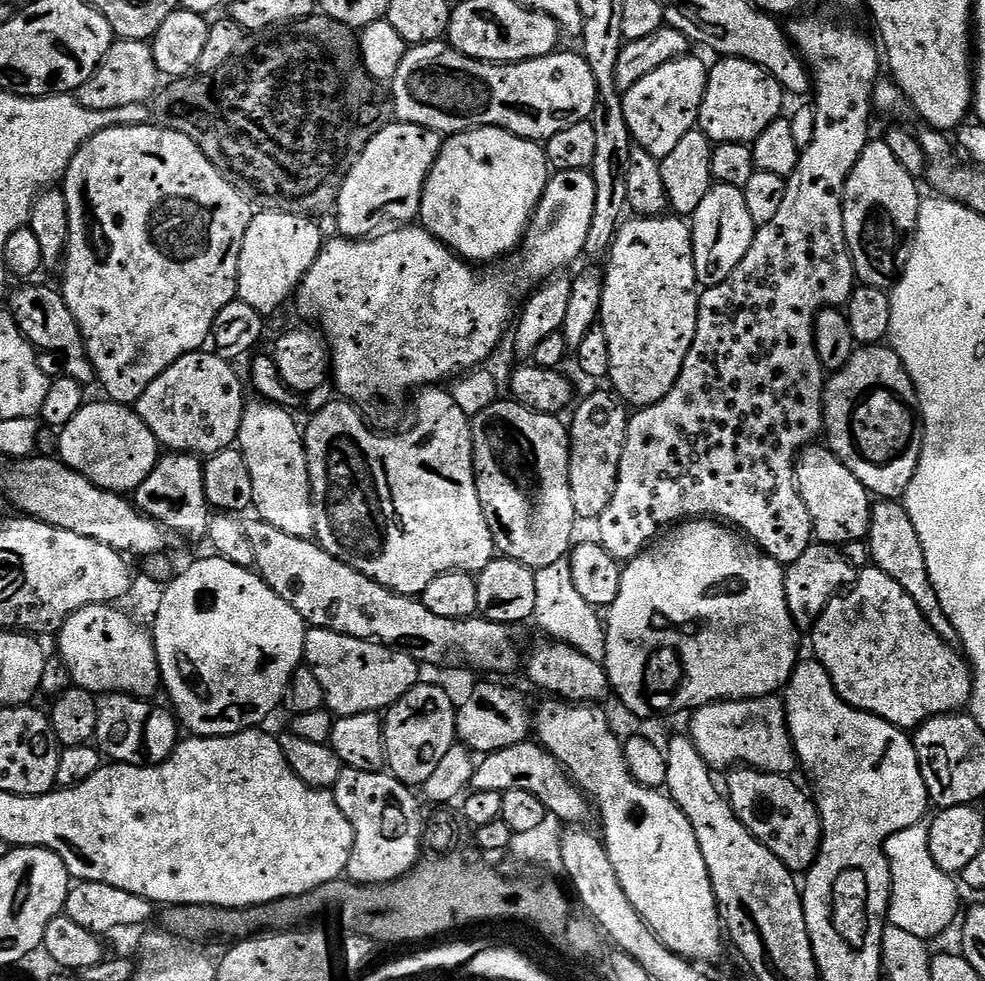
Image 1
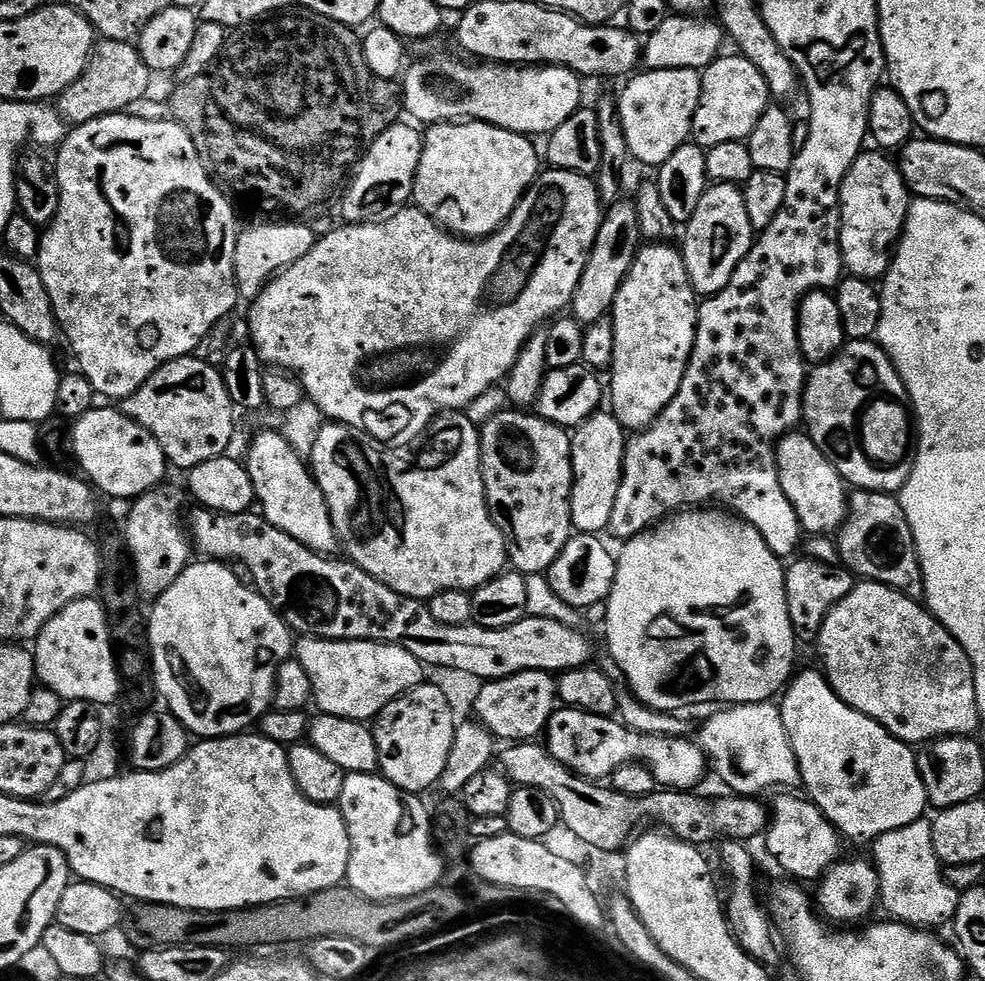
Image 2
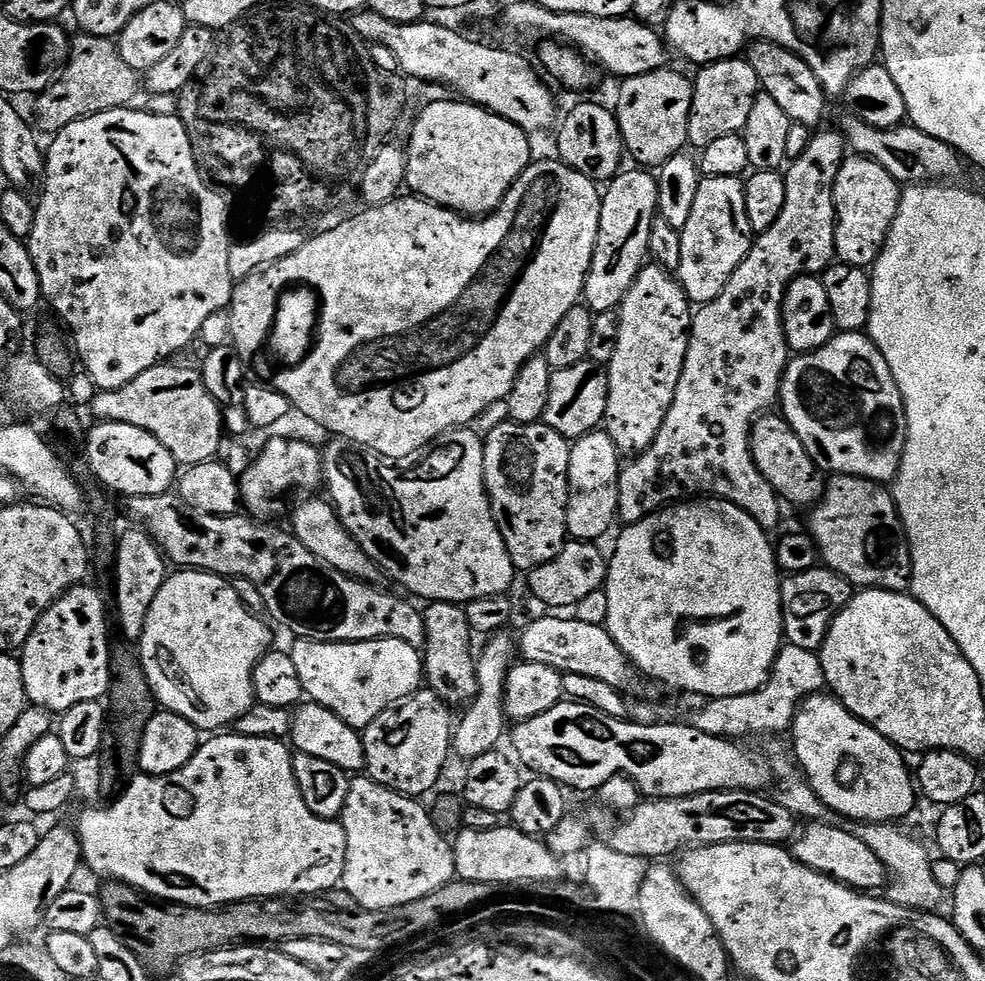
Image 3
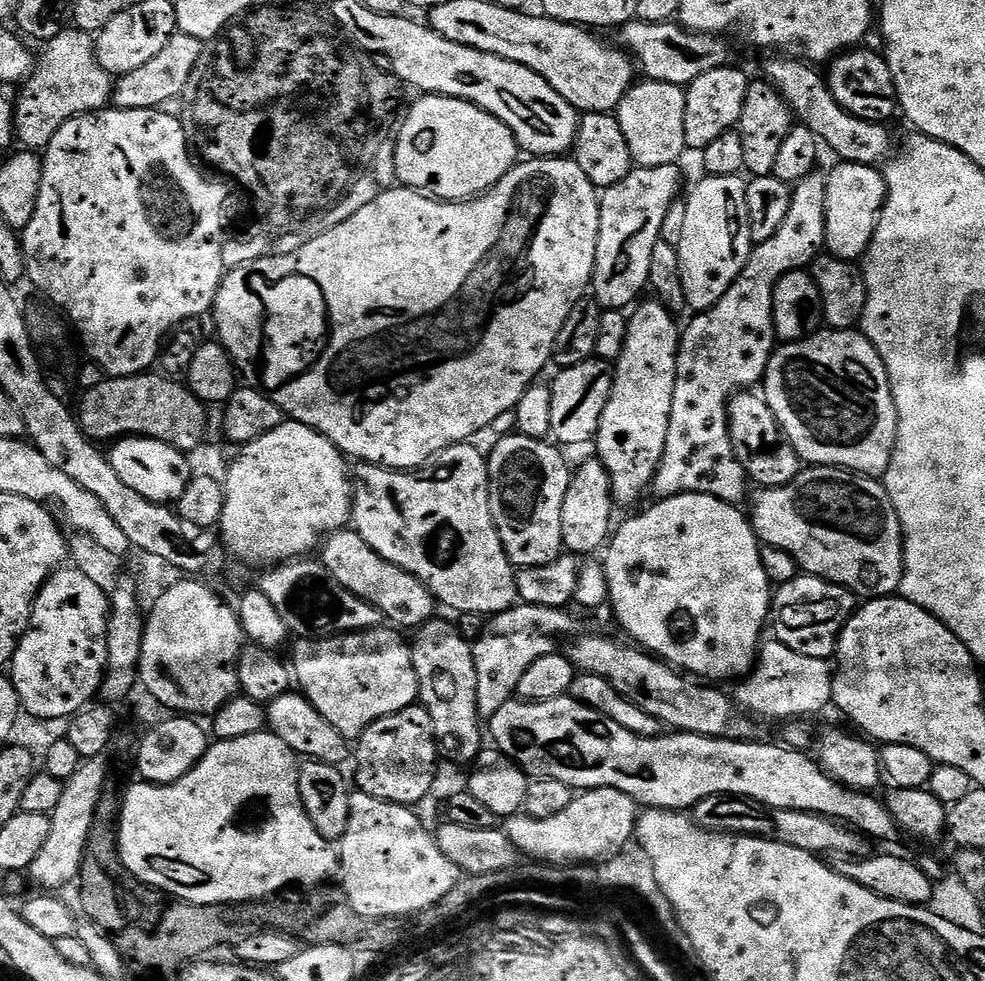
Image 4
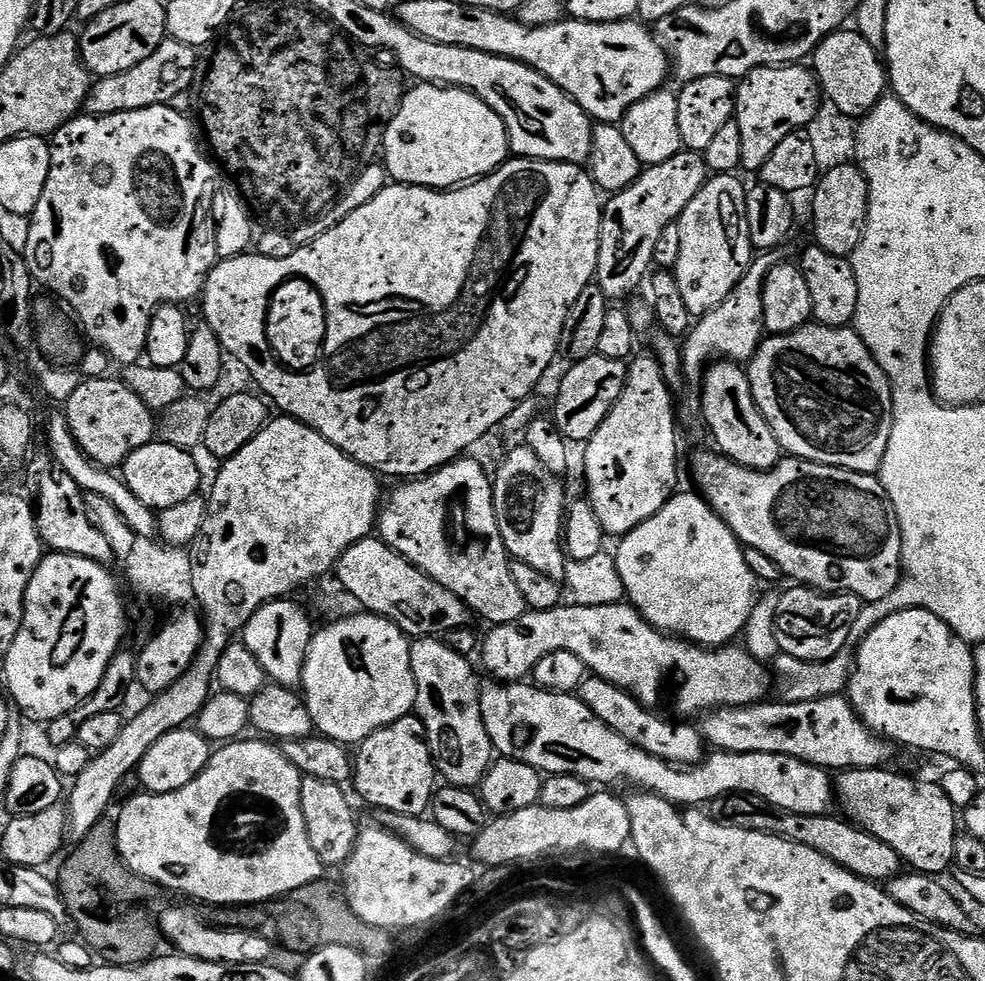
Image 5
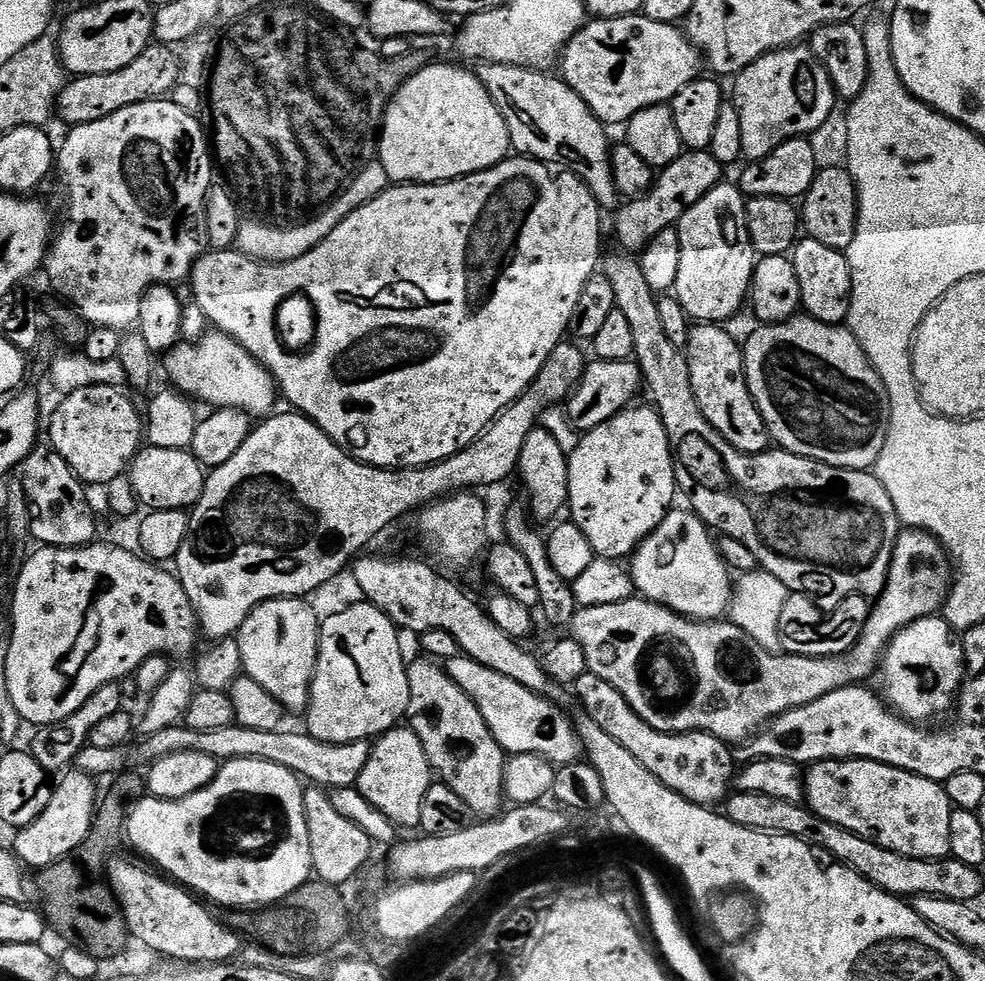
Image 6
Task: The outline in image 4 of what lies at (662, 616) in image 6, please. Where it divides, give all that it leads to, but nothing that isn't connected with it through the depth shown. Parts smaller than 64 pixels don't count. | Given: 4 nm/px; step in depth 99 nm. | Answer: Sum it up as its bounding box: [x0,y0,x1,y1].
[472,603,572,718]

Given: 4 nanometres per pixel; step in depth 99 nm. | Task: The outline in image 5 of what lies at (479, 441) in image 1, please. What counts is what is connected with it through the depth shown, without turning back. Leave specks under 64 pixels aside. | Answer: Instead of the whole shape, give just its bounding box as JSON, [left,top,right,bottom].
[492,446,566,582]

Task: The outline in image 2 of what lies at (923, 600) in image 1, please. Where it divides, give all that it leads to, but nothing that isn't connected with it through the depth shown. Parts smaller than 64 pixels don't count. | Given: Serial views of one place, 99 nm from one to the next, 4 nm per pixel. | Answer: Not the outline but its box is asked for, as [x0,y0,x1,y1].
[838,491,924,601]

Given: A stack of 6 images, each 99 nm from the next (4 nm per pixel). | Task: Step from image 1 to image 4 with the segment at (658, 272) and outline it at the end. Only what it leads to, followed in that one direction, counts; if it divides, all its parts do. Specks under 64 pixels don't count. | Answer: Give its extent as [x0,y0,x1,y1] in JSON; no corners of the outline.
[594,298,682,505]

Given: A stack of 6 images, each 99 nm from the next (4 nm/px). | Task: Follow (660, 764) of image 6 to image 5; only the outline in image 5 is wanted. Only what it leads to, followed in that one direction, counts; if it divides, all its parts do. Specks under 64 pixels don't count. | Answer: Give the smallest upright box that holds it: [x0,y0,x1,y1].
[578,675,706,766]

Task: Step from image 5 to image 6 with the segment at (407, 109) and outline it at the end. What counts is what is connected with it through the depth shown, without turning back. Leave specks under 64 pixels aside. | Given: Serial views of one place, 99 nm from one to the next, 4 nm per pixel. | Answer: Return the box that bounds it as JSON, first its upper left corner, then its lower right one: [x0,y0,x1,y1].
[378,64,512,184]

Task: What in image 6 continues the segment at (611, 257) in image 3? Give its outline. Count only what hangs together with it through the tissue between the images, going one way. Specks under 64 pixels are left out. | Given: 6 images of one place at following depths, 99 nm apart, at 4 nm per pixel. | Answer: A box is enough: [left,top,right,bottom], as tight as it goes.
[616,150,725,254]

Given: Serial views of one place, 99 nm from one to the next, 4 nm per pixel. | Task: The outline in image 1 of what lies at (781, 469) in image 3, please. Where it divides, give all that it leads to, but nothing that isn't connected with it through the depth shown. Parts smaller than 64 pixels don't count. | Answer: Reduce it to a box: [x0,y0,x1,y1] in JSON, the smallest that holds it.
[796,443,873,546]

